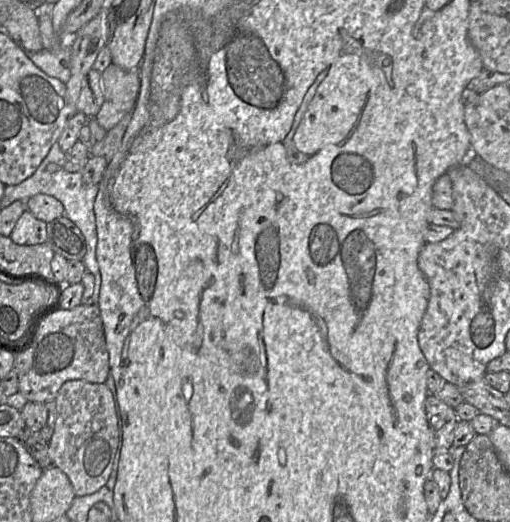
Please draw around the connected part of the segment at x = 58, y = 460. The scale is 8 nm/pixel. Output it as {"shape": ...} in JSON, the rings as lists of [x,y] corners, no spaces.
{"shape":[[[66,381],[55,398],[56,419],[48,442],[52,464],[62,470],[77,496],[95,493],[108,481],[119,441],[119,415],[105,383]]]}

